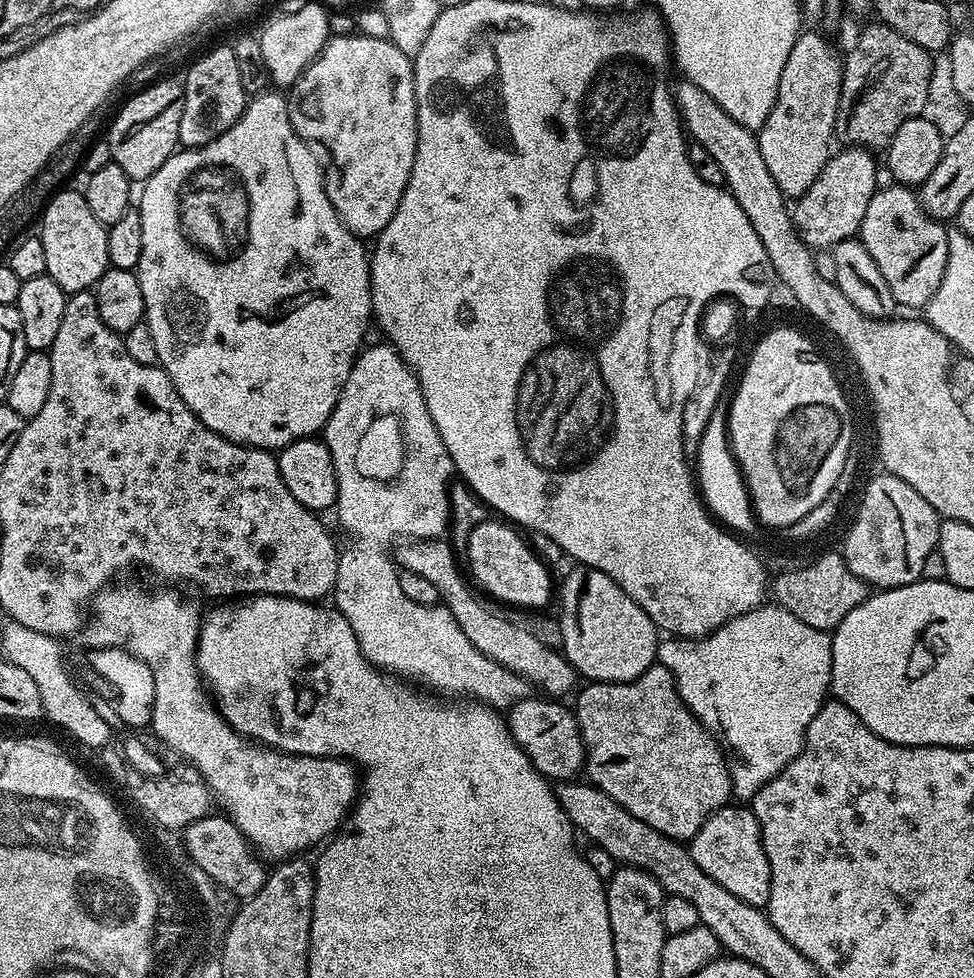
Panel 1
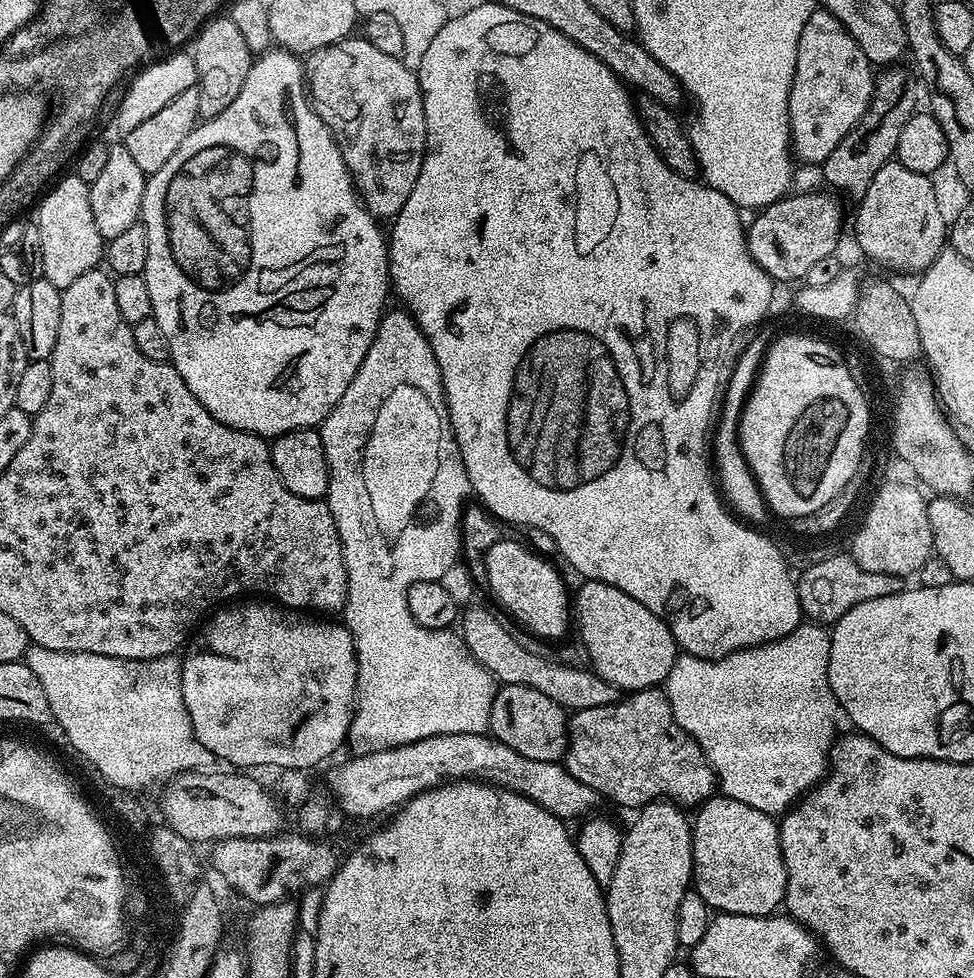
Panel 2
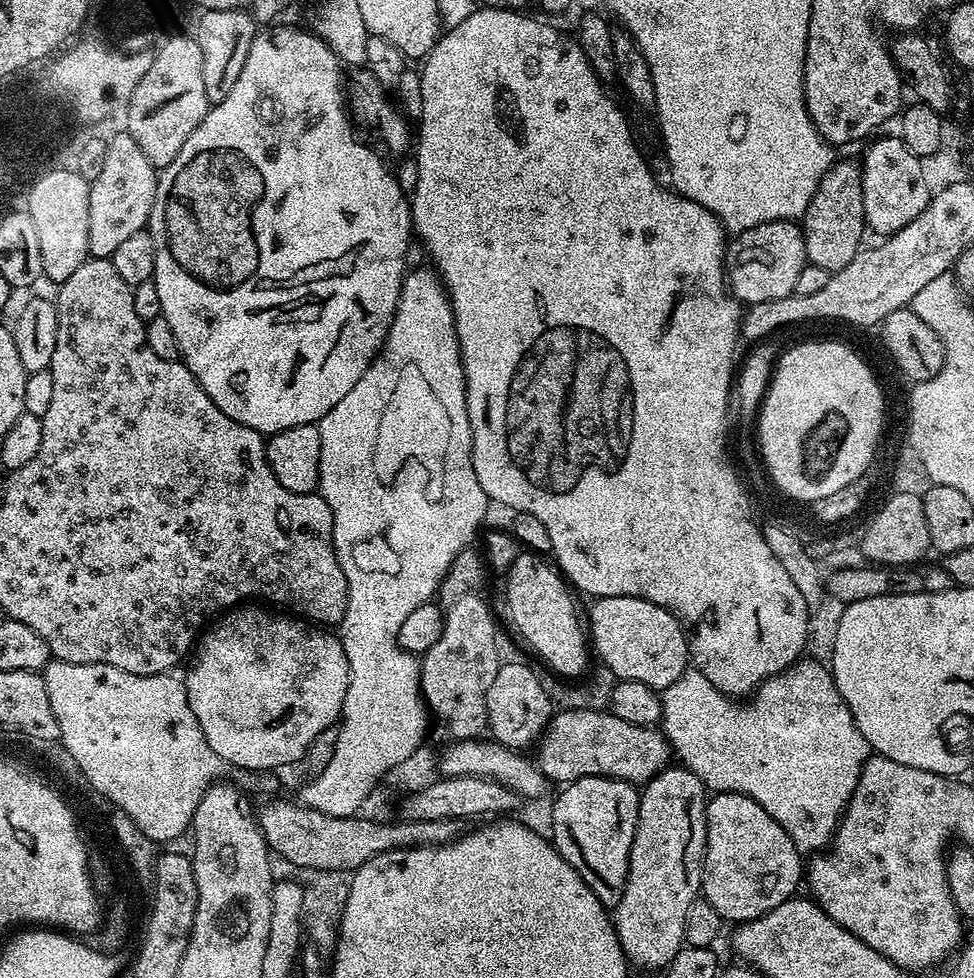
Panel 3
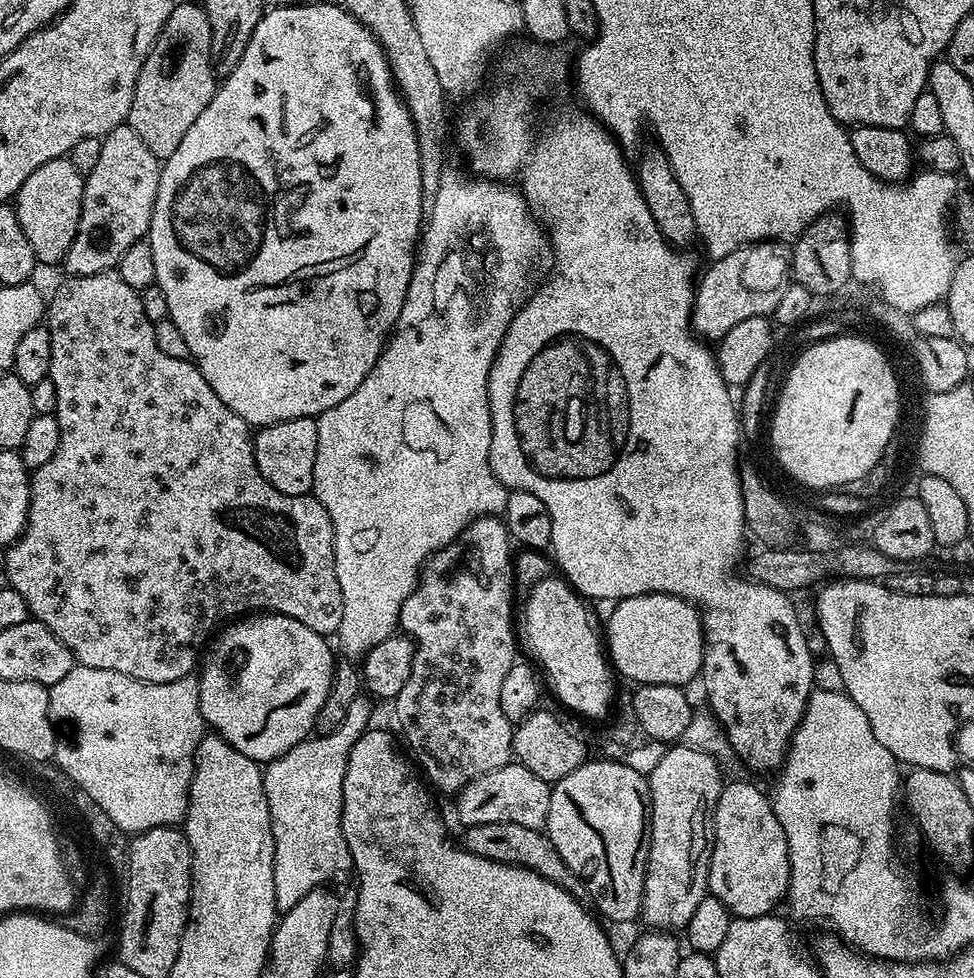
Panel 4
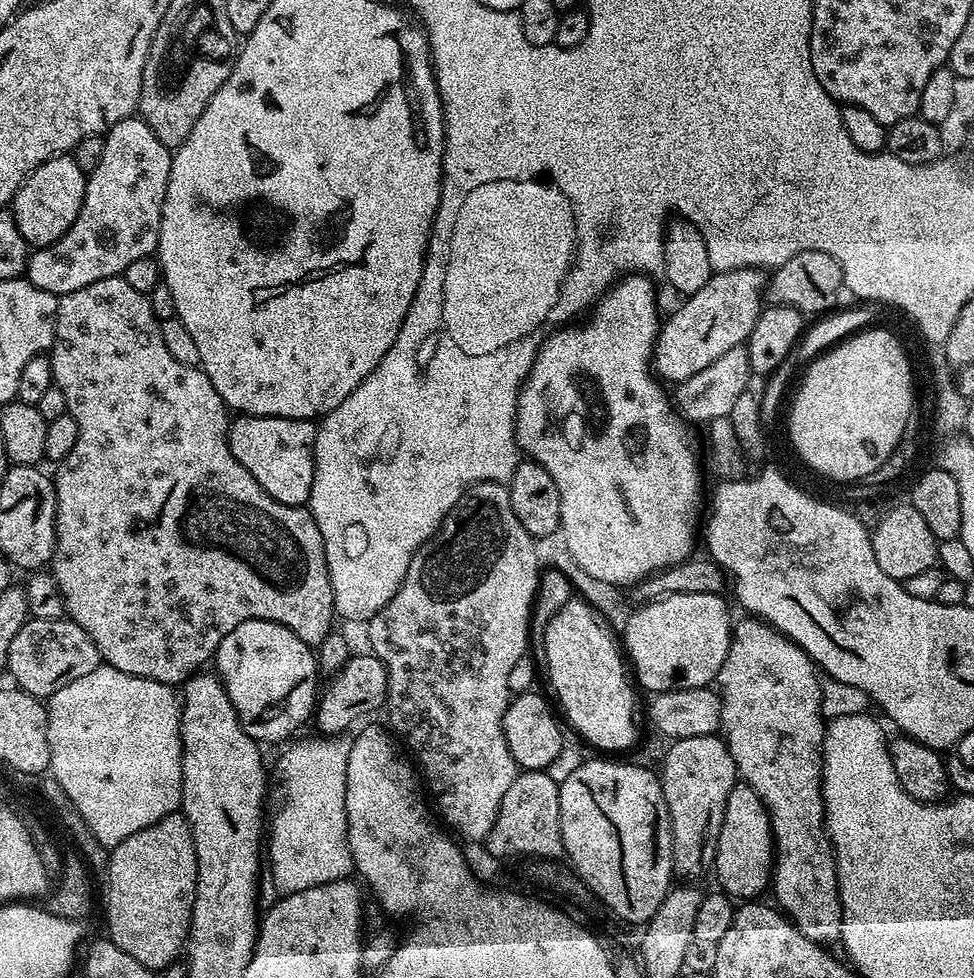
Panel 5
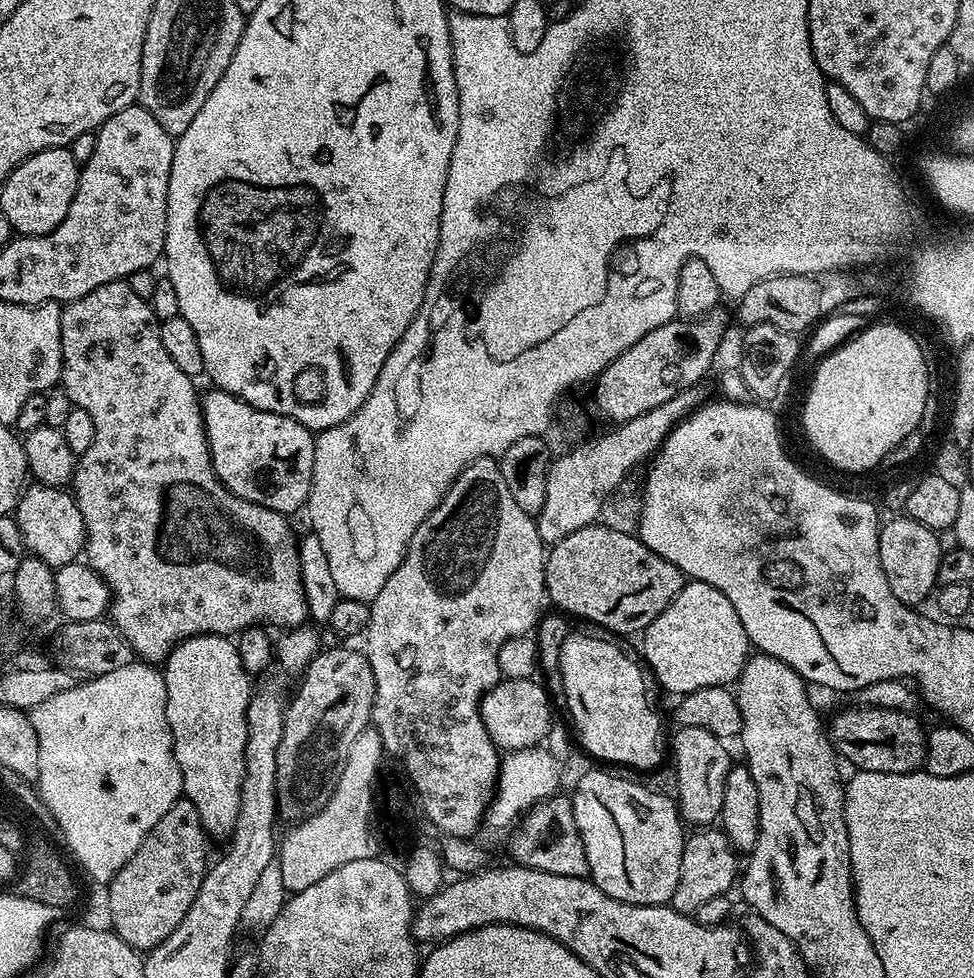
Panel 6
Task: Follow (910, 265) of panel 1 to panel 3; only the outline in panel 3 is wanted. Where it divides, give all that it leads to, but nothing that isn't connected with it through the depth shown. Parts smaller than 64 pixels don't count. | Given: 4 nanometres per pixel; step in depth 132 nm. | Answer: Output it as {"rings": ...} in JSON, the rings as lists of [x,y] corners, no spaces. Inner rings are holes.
{"rings":[[[892,134],[875,140],[867,145],[868,153],[862,159],[864,223],[871,231],[873,228],[877,232],[877,237],[887,238],[914,222],[914,218],[918,218],[918,214],[926,210],[934,192],[922,172],[921,157],[914,155],[899,135]]]}

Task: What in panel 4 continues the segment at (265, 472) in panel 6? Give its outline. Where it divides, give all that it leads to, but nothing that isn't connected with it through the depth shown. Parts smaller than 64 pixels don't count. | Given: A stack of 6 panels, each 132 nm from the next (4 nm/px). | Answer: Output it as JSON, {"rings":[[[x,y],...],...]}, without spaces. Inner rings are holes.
{"rings":[[[313,417],[263,425],[255,433],[252,449],[262,478],[266,478],[274,490],[291,496],[307,496],[311,493],[314,462],[318,458],[318,426]]]}

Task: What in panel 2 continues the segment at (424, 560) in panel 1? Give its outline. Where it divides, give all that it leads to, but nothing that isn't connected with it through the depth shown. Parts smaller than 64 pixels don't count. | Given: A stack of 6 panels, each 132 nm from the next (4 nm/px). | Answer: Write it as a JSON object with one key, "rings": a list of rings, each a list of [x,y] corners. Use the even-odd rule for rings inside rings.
{"rings":[[[465,607],[458,632],[469,654],[482,666],[486,666],[486,670],[490,670],[490,674],[501,685],[530,686],[541,694],[546,694],[546,698],[558,702],[558,706],[569,713],[594,710],[594,706],[610,706],[621,699],[621,689],[603,680],[596,672],[588,668],[571,668],[569,664],[559,663],[552,658],[547,660],[546,657],[531,652],[494,613],[487,612],[484,608]]]}

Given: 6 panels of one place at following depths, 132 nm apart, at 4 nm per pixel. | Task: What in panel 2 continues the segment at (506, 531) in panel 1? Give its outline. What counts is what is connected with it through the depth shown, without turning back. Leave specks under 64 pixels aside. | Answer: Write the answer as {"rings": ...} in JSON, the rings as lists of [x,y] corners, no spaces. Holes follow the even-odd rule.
{"rings":[[[502,538],[490,546],[490,550],[484,559],[486,562],[486,578],[488,579],[487,591],[496,595],[496,600],[512,612],[516,620],[521,620],[530,631],[536,636],[545,636],[548,640],[559,641],[564,631],[570,628],[570,592],[564,589],[564,580],[551,568],[545,557],[535,553],[528,547],[527,543]]]}

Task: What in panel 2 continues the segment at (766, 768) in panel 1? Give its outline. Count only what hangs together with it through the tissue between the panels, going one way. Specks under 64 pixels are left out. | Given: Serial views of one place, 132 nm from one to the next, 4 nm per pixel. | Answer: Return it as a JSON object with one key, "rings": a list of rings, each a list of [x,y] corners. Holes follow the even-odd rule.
{"rings":[[[801,622],[789,636],[784,636],[780,640],[772,640],[768,644],[760,644],[756,648],[743,648],[724,656],[721,660],[703,660],[687,654],[677,655],[666,681],[668,701],[678,726],[682,726],[682,730],[686,730],[686,734],[690,734],[694,742],[698,742],[702,754],[708,759],[712,773],[716,776],[719,791],[723,795],[734,798],[738,802],[746,802],[746,806],[754,806],[754,810],[762,810],[766,815],[776,818],[787,812],[801,797],[811,792],[824,779],[829,765],[828,754],[832,751],[834,743],[832,711],[835,713],[838,708],[828,681],[831,645],[832,637],[827,627],[815,622]]]}

